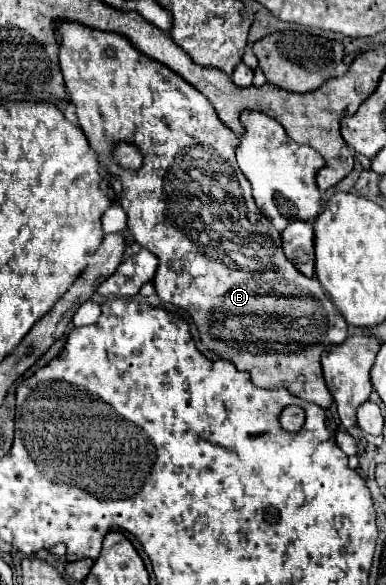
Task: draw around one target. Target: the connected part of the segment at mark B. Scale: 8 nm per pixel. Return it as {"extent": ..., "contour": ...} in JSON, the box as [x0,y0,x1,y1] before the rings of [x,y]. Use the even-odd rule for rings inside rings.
{"extent":[58,23,348,409],"contour":[[[58,23],[58,33],[60,33],[60,67],[64,73],[64,81],[66,81],[66,89],[68,95],[72,99],[72,103],[76,105],[76,115],[80,119],[80,127],[84,131],[84,135],[88,137],[90,147],[98,153],[98,159],[102,161],[102,165],[108,169],[108,173],[112,175],[112,179],[122,183],[122,191],[116,195],[116,201],[122,205],[122,209],[126,211],[128,217],[128,229],[134,237],[136,243],[140,243],[144,249],[152,251],[158,257],[158,269],[156,275],[152,279],[154,289],[158,293],[158,297],[164,303],[172,303],[176,307],[182,307],[192,321],[196,323],[198,331],[200,331],[200,339],[202,343],[214,351],[216,355],[220,355],[222,359],[228,359],[230,363],[236,365],[238,371],[248,371],[250,373],[250,381],[258,387],[264,389],[278,389],[284,387],[288,389],[292,395],[298,395],[304,401],[316,403],[322,409],[328,409],[332,405],[332,395],[324,383],[322,377],[322,367],[320,367],[320,357],[322,351],[330,345],[338,345],[346,339],[346,331],[348,325],[344,321],[344,317],[338,313],[338,309],[334,307],[330,295],[324,291],[324,287],[318,283],[318,279],[308,279],[304,277],[284,255],[282,251],[282,241],[280,241],[280,233],[276,231],[276,227],[270,223],[270,219],[266,219],[266,215],[262,215],[262,211],[256,207],[254,199],[252,199],[252,189],[248,179],[244,177],[244,173],[240,171],[238,163],[236,163],[236,147],[240,145],[240,139],[236,137],[236,133],[232,129],[228,129],[216,115],[212,103],[194,87],[190,87],[190,83],[186,83],[182,77],[174,75],[174,71],[170,71],[166,65],[148,59],[146,55],[138,53],[138,49],[134,49],[130,45],[130,41],[118,33],[106,33],[106,31],[98,31],[98,29],[88,29],[80,23]],[[118,143],[130,143],[136,145],[142,153],[142,167],[132,171],[132,169],[124,169],[120,167],[114,157],[112,151]],[[264,347],[268,347],[270,351],[264,353]]]}

